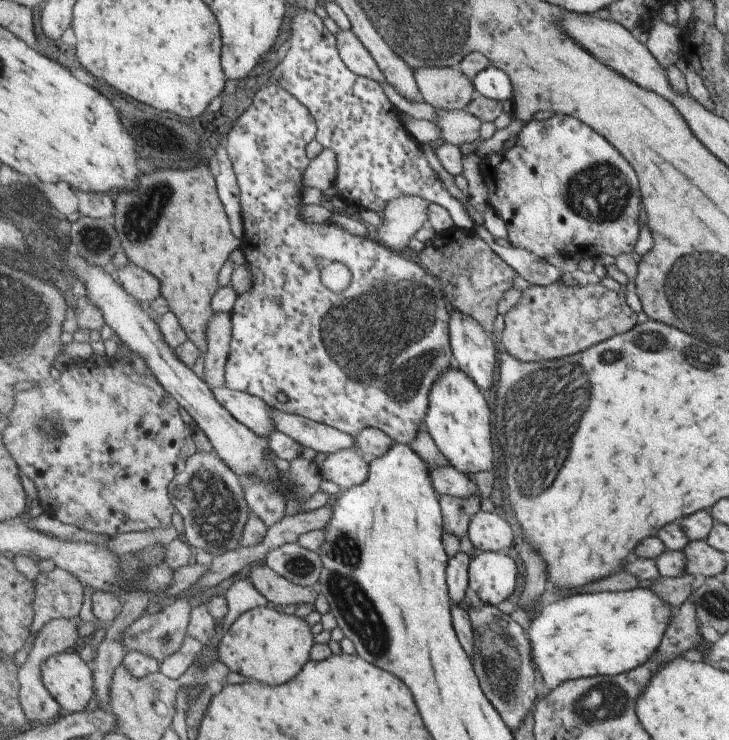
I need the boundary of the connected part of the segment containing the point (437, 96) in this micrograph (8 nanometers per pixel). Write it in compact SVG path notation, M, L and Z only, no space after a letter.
M424 65L414 73L421 99L436 110L467 109L477 94L474 81L459 67Z

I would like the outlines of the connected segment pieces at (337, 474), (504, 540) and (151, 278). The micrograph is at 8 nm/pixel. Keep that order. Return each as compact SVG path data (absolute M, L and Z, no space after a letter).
M339 450L326 456L320 470L325 481L333 481L346 490L369 480L370 462L360 451Z
M480 510L471 521L468 538L479 550L501 553L513 544L515 534L505 518L495 512Z
M129 263L122 269L117 270L116 276L123 288L131 293L138 301L148 305L157 300L161 295L161 280L134 263Z

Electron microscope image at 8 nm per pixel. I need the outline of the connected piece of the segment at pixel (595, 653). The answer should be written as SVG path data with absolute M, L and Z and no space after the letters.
M652 588L570 594L542 607L539 616L530 622L527 632L533 646L535 667L550 691L568 680L589 676L617 676L623 672L631 672L639 664L649 661L658 651L672 622L671 608L673 606L657 592L653 592Z

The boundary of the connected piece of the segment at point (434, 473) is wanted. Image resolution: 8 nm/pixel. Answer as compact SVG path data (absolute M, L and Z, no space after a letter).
M429 462L427 468L430 468L431 478L434 480L434 486L440 496L451 495L459 498L471 498L479 494L479 486L463 474L457 467L449 464L443 468L433 468Z

